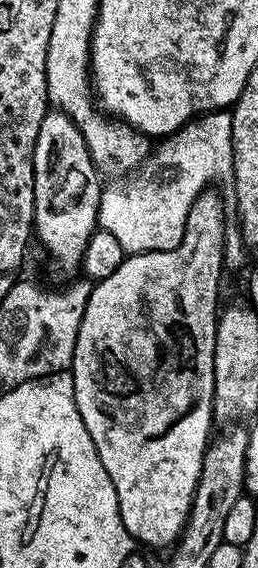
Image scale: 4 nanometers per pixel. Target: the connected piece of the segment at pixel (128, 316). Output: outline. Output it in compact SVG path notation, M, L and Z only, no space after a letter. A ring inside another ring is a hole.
M207 188L194 201L188 212L186 231L180 244L171 250L156 250L151 254L131 254L123 257L120 268L112 272L112 276L93 283L86 299L84 316L76 336L72 373L74 376L74 395L76 408L80 412L80 420L84 420L84 428L88 428L88 436L92 436L92 444L96 444L96 452L100 456L100 464L104 464L104 472L108 472L108 480L112 480L112 488L116 488L116 500L120 508L120 520L124 520L124 528L131 539L143 542L146 546L173 547L190 515L190 505L198 487L198 477L202 471L202 461L206 455L206 447L211 441L210 426L214 422L214 349L216 348L216 332L218 331L218 285L222 282L224 259L226 257L226 206L217 194L217 189Z

